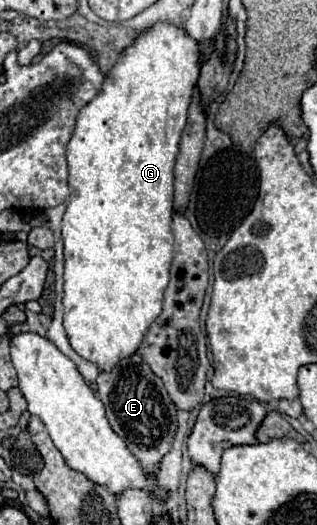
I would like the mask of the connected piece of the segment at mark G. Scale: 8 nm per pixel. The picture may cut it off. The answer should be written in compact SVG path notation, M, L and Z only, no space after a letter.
M154 23L148 29L144 29L134 41L132 45L128 45L116 65L110 69L110 73L106 75L102 89L98 91L98 95L86 103L76 119L76 127L72 133L72 139L68 141L66 147L66 161L68 161L68 185L70 185L70 199L68 199L68 207L64 213L64 221L62 221L62 239L64 239L64 329L66 335L70 339L72 349L86 357L88 361L94 361L100 369L112 369L122 357L130 357L130 353L136 353L146 329L150 327L150 323L158 317L158 313L162 311L162 297L170 279L170 263L172 263L172 213L174 213L174 205L172 205L172 193L174 193L174 163L176 163L176 155L178 155L178 143L182 137L182 131L186 127L186 119L188 119L188 109L192 103L192 93L194 87L200 79L200 45L196 39L192 39L184 27L174 25L174 23Z

